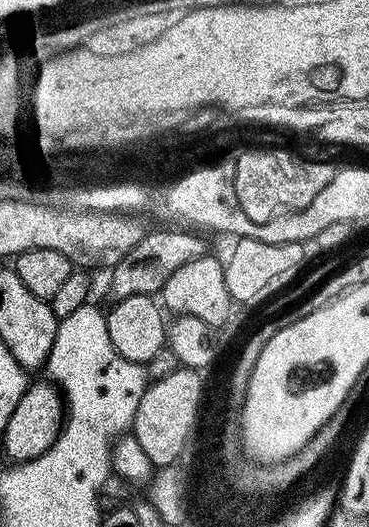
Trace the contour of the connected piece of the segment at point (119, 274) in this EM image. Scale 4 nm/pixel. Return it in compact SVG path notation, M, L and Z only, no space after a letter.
M187 228L171 229L175 230L152 229L114 266L109 274L112 299L118 300L138 294L158 295L165 280L169 280L169 276L173 276L173 272L177 272L181 264L189 264L189 260L197 260L208 253L207 242L203 238L198 238L198 233Z

